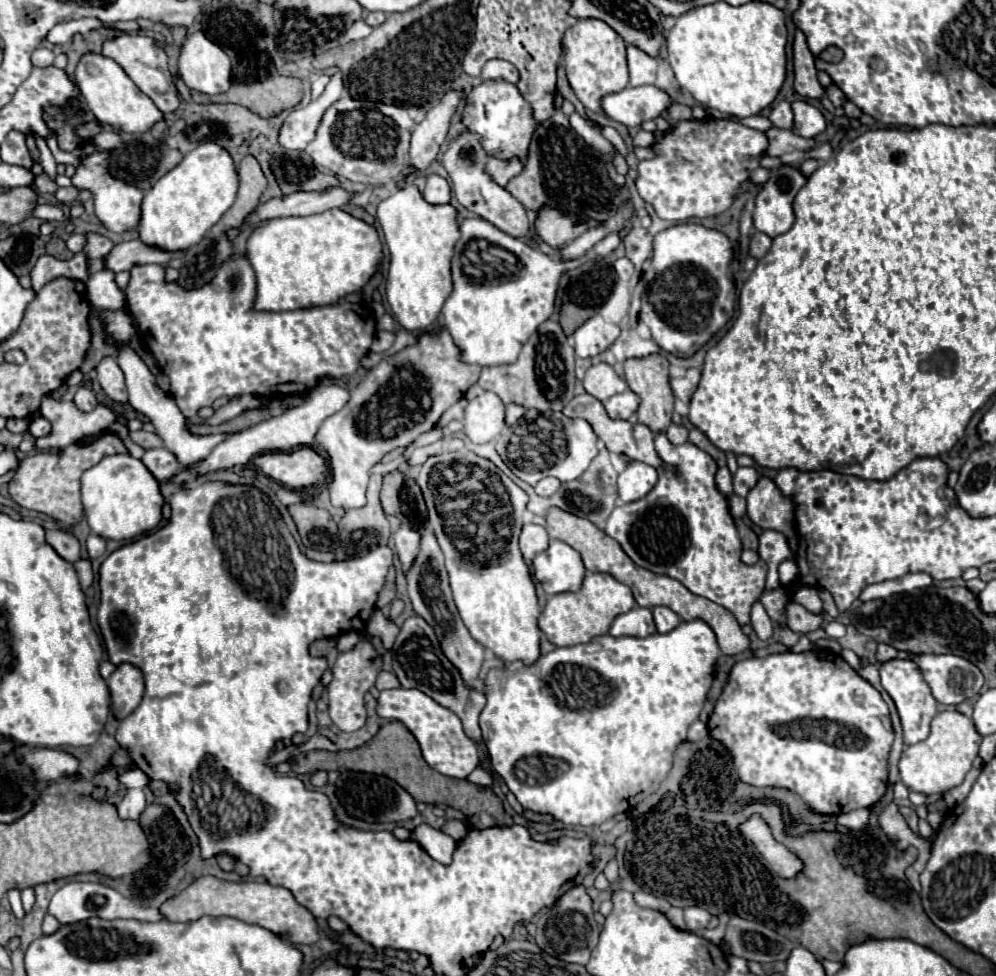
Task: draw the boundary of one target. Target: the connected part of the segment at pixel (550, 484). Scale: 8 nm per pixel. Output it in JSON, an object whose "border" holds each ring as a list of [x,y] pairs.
{"border":[[[546,477],[546,479],[542,479],[534,489],[536,489],[538,495],[550,497],[552,493],[556,493],[556,489],[560,489],[560,485],[562,485],[562,483],[560,483],[556,477]]]}

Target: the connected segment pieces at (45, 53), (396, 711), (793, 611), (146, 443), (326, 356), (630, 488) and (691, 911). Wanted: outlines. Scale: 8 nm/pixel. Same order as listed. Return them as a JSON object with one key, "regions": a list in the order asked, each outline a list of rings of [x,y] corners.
{"regions":[[[[38,47],[34,53],[32,53],[32,65],[34,67],[48,67],[52,65],[54,61],[54,53],[50,49],[44,49],[44,47]]],[[[402,687],[380,691],[376,713],[378,713],[378,717],[388,719],[388,721],[392,721],[392,719],[402,721],[418,739],[426,763],[442,775],[466,779],[480,765],[476,743],[466,737],[466,733],[462,729],[462,721],[456,717],[456,713],[438,705],[434,699],[430,699],[422,691],[402,689]]],[[[796,601],[786,605],[786,625],[796,633],[810,633],[816,631],[824,621],[822,613],[812,613]]],[[[144,429],[132,431],[130,433],[130,439],[134,443],[138,443],[140,447],[144,447],[144,449],[152,449],[152,447],[162,447],[164,445],[156,433],[150,433],[150,431],[144,431]]],[[[234,253],[224,261],[224,265],[216,269],[216,277],[198,289],[182,289],[178,283],[168,283],[166,271],[160,265],[138,265],[132,269],[126,295],[128,311],[138,323],[138,333],[168,375],[170,395],[184,417],[196,415],[200,407],[210,407],[218,397],[236,397],[242,393],[258,397],[272,393],[292,395],[310,391],[316,387],[316,381],[324,377],[350,377],[360,367],[360,359],[368,353],[376,333],[374,317],[358,313],[348,301],[286,313],[256,311],[256,273],[248,257],[240,253]]],[[[630,461],[630,465],[618,477],[618,495],[624,503],[638,501],[644,497],[658,481],[658,473],[652,465]]],[[[686,907],[684,921],[686,921],[688,931],[696,931],[696,929],[702,929],[704,925],[708,925],[710,913],[706,909],[700,909],[700,907]]]]}

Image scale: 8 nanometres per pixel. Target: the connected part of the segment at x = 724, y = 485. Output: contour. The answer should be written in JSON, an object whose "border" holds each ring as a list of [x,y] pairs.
{"border":[[[727,467],[719,468],[715,476],[716,485],[726,496],[733,494],[732,474]]]}

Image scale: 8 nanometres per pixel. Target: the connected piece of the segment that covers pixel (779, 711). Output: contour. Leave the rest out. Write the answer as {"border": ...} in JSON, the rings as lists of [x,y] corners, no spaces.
{"border":[[[786,651],[736,663],[716,701],[708,729],[710,735],[726,747],[744,783],[756,787],[790,787],[816,813],[840,815],[870,807],[878,803],[886,791],[888,753],[894,741],[888,705],[882,695],[836,653]]]}

